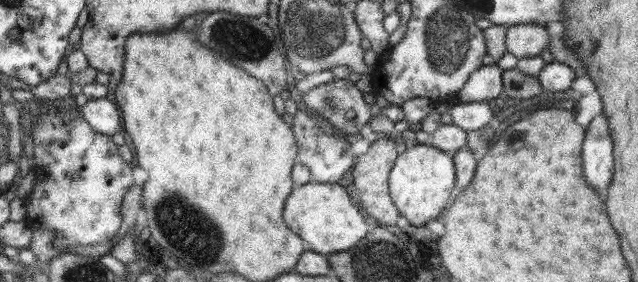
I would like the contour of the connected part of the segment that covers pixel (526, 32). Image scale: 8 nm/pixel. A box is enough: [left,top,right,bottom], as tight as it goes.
[504,23,547,58]

